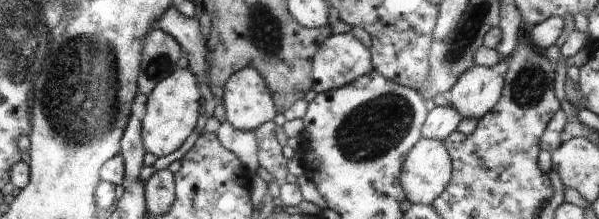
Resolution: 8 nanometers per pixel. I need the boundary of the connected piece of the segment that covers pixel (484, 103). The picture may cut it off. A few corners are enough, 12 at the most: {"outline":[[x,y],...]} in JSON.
{"outline":[[508,61],[472,65],[448,91],[462,119],[482,119],[502,97]]}

